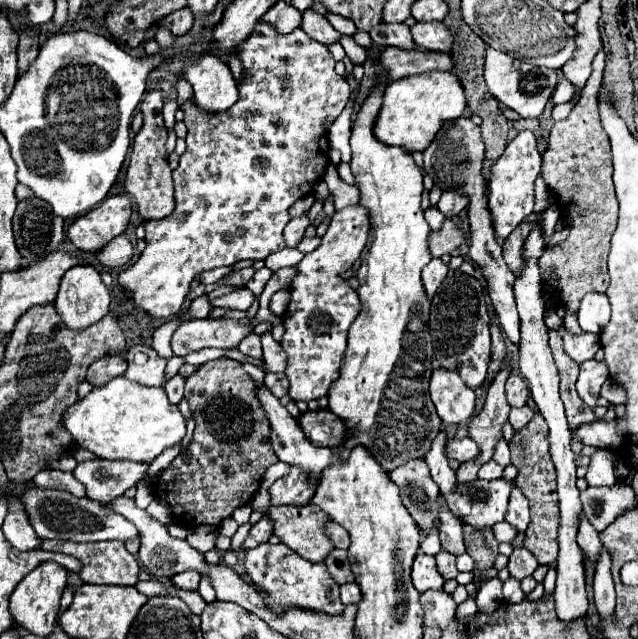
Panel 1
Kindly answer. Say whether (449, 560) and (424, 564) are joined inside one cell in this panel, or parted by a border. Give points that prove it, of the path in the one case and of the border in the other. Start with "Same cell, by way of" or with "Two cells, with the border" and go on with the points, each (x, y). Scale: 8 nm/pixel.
Two cells, with the border (435, 556), (438, 571), (440, 572), (440, 575), (442, 575), (442, 577), (445, 579), (445, 581)

